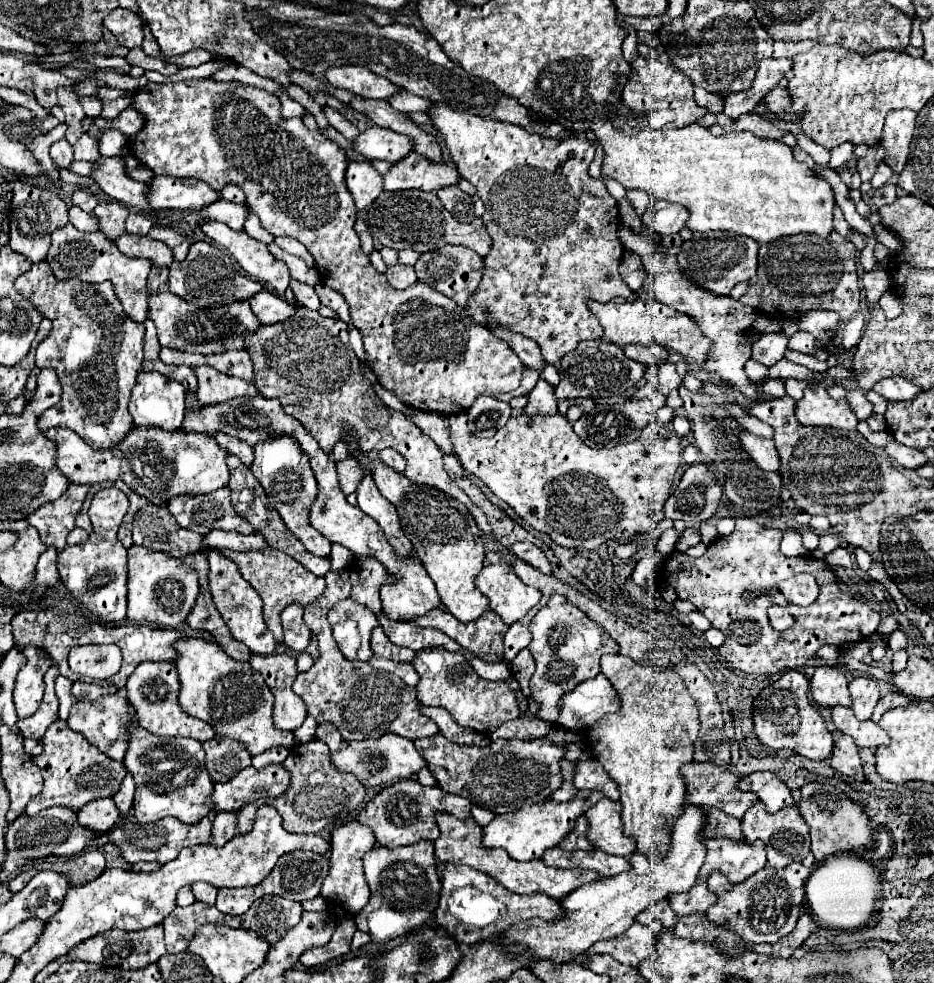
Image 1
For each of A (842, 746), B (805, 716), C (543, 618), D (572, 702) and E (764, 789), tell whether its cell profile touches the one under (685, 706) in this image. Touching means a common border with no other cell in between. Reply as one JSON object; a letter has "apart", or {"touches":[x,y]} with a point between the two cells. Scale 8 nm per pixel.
{"A":"apart","B":"apart","C":{"touches":[602,656]},"D":{"touches":[617,698]},"E":"apart"}

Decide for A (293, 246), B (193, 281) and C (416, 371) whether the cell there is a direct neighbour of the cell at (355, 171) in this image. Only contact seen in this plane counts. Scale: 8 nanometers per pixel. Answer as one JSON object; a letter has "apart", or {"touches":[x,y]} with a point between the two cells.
{"A":"apart","B":"apart","C":{"touches":[347,187]}}

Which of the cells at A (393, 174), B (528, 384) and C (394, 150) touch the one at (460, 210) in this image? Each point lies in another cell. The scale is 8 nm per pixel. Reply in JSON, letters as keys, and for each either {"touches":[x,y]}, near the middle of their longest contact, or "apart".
{"A":{"touches":[445,186]},"B":"apart","C":"apart"}

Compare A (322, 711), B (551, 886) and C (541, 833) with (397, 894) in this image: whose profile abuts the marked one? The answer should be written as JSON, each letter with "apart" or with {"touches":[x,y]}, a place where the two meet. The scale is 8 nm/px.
{"A":"apart","B":{"touches":[434,850]},"C":"apart"}

